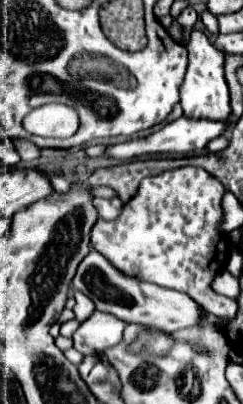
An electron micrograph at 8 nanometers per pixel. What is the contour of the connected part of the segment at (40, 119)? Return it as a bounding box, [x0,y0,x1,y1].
[23,103,78,138]

